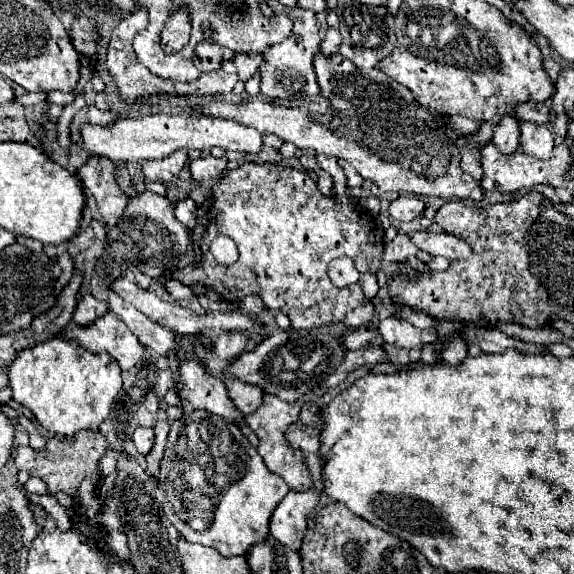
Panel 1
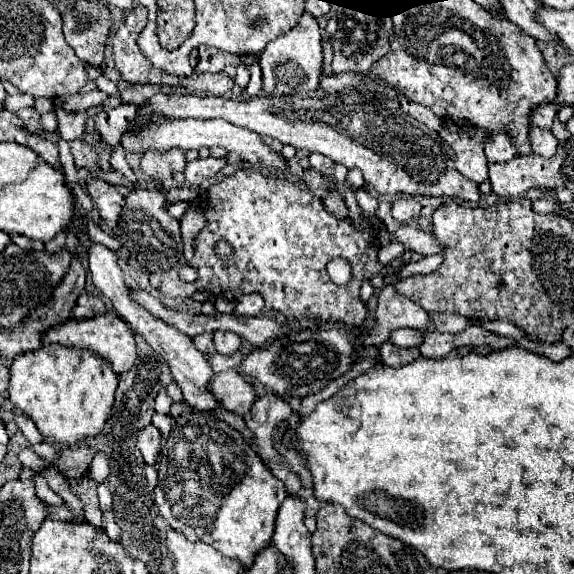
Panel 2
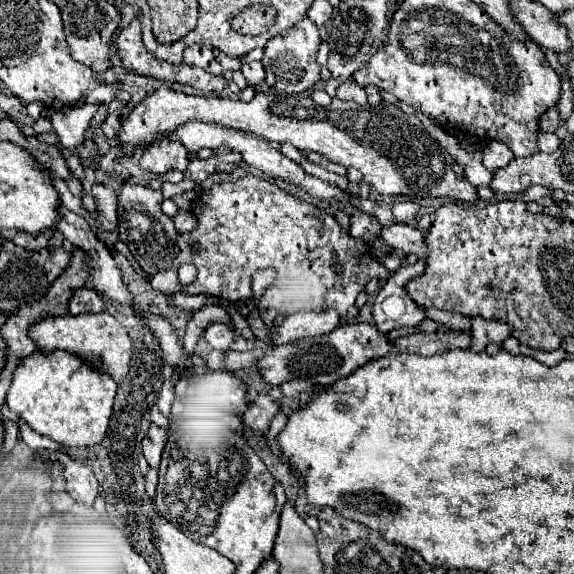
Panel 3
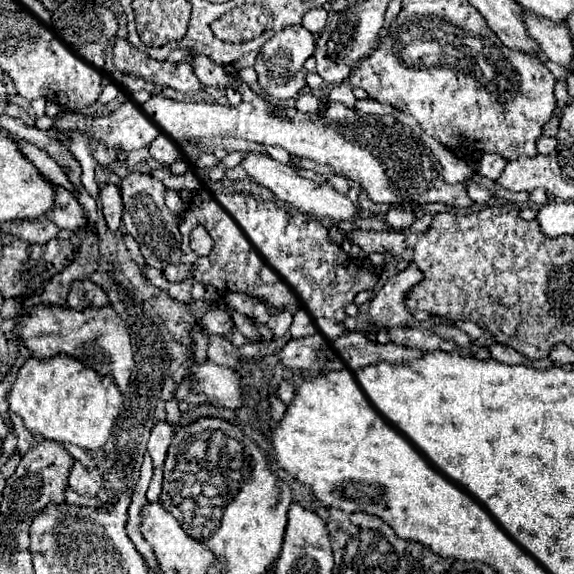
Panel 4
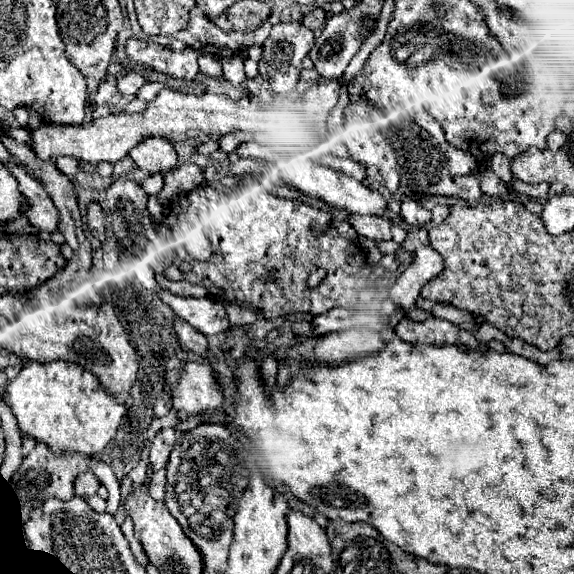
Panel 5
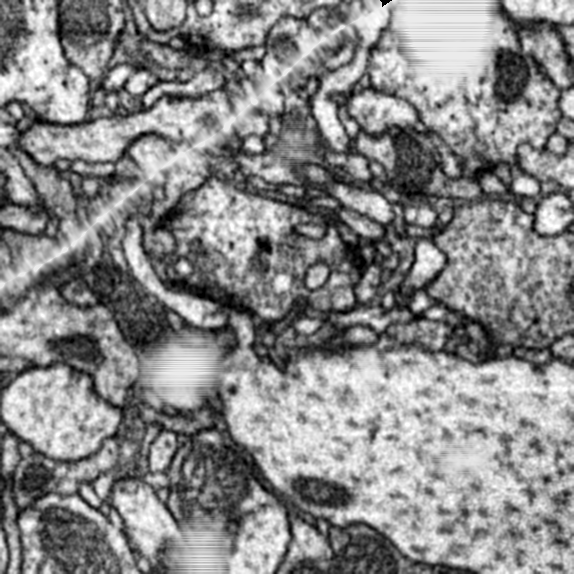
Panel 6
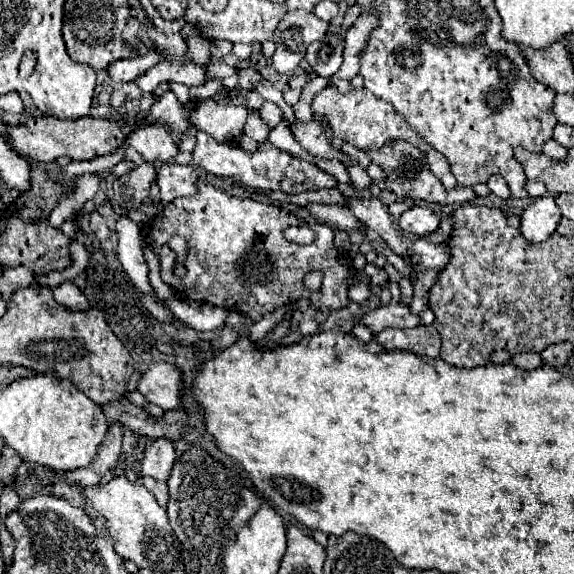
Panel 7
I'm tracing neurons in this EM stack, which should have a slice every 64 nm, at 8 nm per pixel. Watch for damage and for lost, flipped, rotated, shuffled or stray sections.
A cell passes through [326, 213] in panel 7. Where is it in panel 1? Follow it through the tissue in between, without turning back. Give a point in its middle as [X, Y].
[437, 243]

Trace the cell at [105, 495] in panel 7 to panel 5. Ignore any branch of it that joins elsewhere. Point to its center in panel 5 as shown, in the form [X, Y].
[166, 546]

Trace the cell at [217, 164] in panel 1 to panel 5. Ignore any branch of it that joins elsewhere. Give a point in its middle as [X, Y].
[187, 177]

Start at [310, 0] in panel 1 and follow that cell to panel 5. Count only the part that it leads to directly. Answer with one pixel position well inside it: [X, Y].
[316, 20]

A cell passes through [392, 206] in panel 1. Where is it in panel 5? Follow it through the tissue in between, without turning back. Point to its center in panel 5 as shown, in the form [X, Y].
[415, 214]

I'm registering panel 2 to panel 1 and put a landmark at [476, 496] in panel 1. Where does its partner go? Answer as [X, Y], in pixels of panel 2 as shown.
[476, 496]

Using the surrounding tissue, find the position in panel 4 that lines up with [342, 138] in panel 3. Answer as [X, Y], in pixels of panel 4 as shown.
[335, 145]

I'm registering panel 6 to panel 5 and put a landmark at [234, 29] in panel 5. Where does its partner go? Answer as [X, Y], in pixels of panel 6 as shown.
[235, 30]

